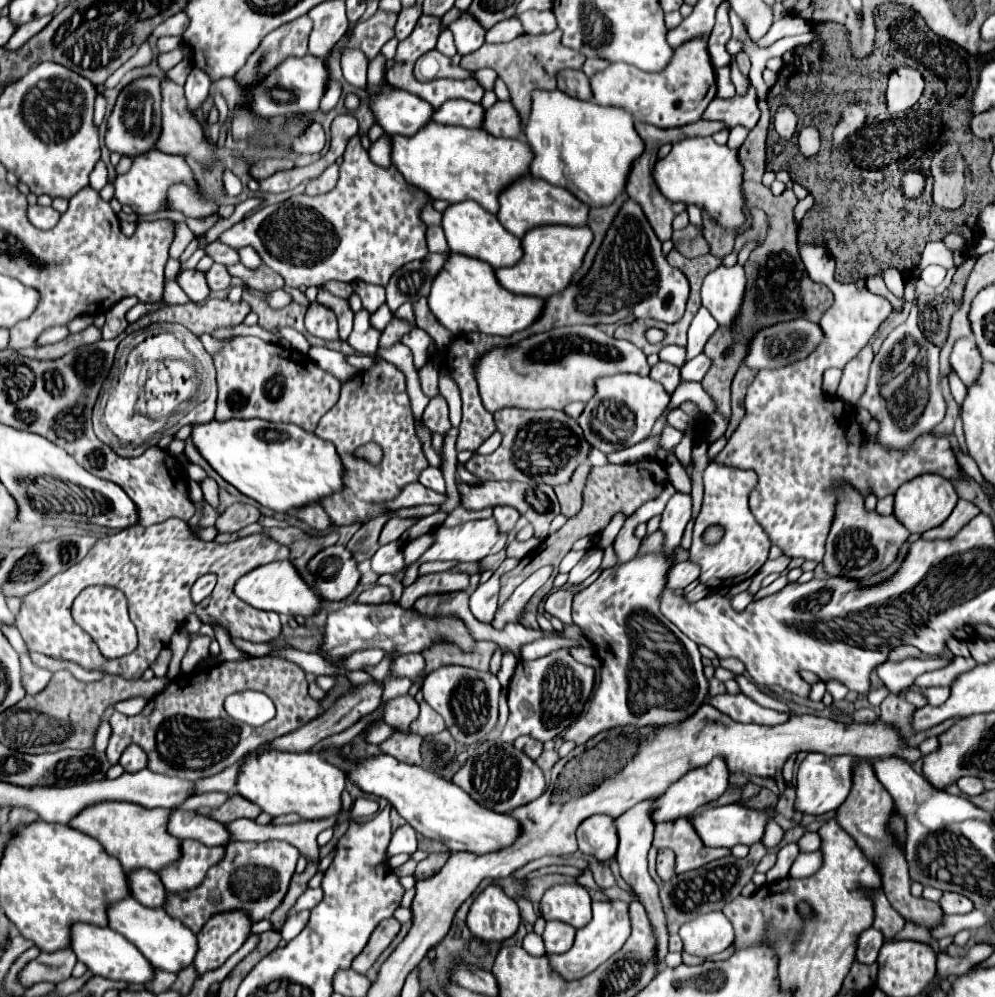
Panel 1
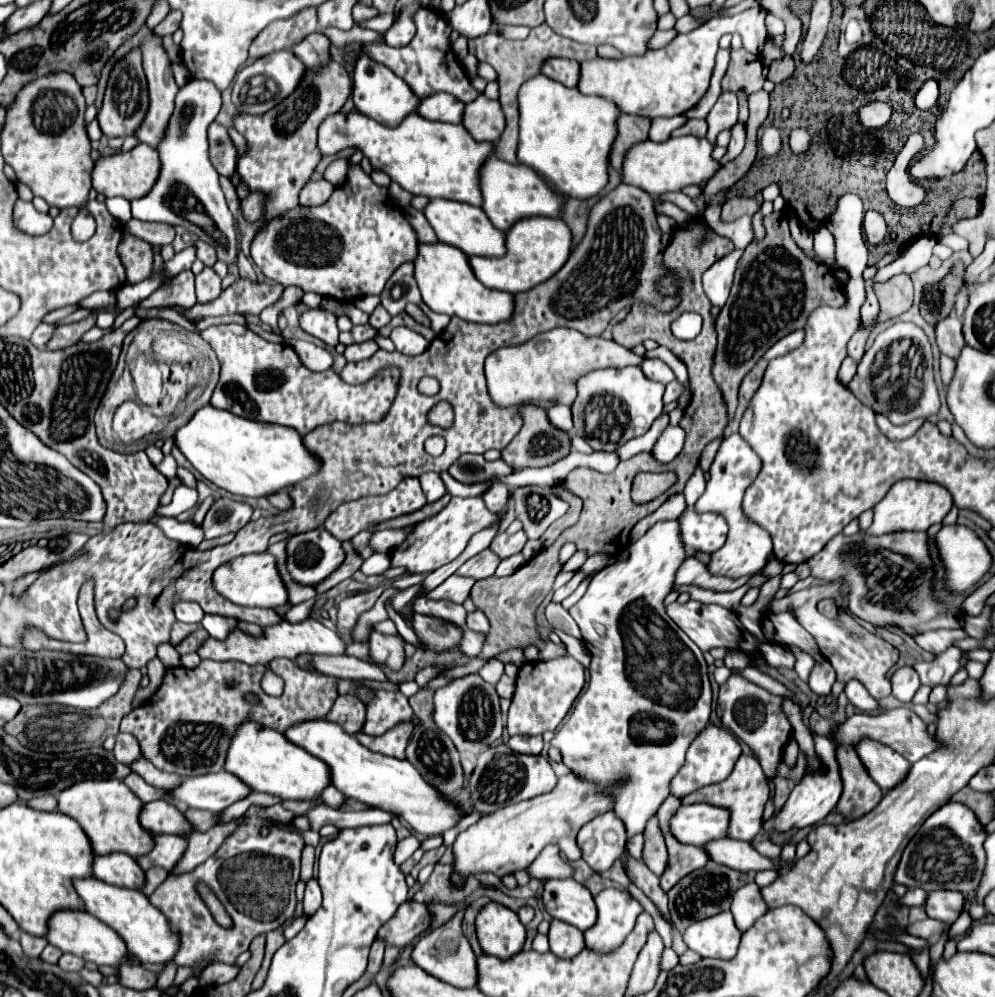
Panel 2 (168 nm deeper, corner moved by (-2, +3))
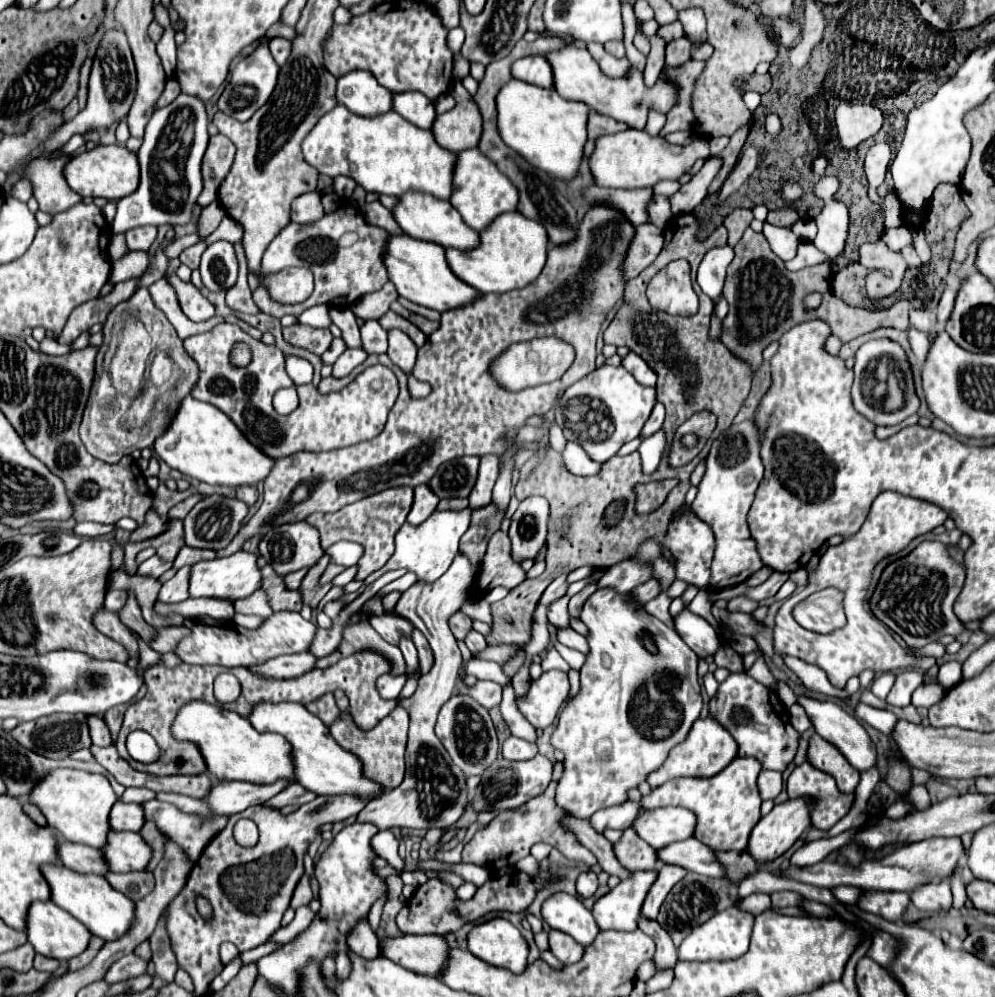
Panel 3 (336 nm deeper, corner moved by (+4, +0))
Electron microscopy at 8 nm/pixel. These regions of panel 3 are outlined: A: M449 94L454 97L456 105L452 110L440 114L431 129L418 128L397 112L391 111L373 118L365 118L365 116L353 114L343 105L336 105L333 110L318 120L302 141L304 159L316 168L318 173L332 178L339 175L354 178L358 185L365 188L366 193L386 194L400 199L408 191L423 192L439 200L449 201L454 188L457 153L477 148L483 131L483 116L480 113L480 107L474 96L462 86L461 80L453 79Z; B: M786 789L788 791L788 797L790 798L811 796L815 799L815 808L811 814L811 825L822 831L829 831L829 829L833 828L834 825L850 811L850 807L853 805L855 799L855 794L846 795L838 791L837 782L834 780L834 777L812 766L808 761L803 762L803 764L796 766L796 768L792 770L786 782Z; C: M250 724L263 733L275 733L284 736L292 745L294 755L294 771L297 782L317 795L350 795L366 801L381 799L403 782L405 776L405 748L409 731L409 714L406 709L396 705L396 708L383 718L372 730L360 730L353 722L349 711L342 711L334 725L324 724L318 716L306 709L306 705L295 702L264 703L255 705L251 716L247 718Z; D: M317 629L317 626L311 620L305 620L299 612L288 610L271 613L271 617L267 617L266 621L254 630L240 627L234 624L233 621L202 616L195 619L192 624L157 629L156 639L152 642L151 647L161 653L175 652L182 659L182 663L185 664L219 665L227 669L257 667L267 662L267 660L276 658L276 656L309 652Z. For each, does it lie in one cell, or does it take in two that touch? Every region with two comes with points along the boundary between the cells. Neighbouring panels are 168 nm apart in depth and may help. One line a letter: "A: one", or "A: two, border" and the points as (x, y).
A: two, border (431, 128), (437, 143), (441, 147), (456, 153)
B: one
C: two, border (329, 726), (332, 737), (346, 750), (354, 753), (361, 761), (364, 771), (387, 790)
D: two, border (190, 624), (191, 632), (177, 644), (173, 651)

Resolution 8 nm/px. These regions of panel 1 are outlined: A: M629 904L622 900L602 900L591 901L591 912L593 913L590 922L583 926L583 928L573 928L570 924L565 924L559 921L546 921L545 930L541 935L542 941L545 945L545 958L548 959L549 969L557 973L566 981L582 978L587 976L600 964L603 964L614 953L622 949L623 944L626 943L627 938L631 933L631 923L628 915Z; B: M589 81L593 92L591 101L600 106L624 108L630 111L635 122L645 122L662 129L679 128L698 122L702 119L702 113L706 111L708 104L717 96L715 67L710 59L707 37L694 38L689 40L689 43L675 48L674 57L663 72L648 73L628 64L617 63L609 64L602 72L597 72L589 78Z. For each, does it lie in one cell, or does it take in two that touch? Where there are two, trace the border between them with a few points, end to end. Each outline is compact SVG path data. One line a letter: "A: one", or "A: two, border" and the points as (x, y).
A: two, border (577, 929), (574, 934), (574, 941), (568, 949), (561, 953), (547, 953)
B: one

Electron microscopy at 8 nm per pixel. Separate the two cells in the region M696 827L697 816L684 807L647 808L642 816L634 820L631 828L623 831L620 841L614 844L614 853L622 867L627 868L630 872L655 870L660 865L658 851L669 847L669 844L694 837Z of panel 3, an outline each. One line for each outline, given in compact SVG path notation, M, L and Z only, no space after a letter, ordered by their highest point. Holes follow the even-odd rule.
M684 807L647 808L642 816L634 820L632 827L655 850L662 850L669 844L694 837L697 816Z
M634 827L624 830L620 841L614 844L614 853L630 872L655 870L660 865L658 851L642 840Z

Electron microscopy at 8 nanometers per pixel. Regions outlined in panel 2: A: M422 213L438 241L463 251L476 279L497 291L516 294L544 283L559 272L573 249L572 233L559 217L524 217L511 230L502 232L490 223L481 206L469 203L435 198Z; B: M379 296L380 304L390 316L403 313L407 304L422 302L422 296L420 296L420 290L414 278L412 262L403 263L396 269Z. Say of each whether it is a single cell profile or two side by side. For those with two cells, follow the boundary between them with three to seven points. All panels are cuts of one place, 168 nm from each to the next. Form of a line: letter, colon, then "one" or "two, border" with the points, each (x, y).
A: two, border (505, 232), (505, 251), (499, 256), (467, 256)
B: one

